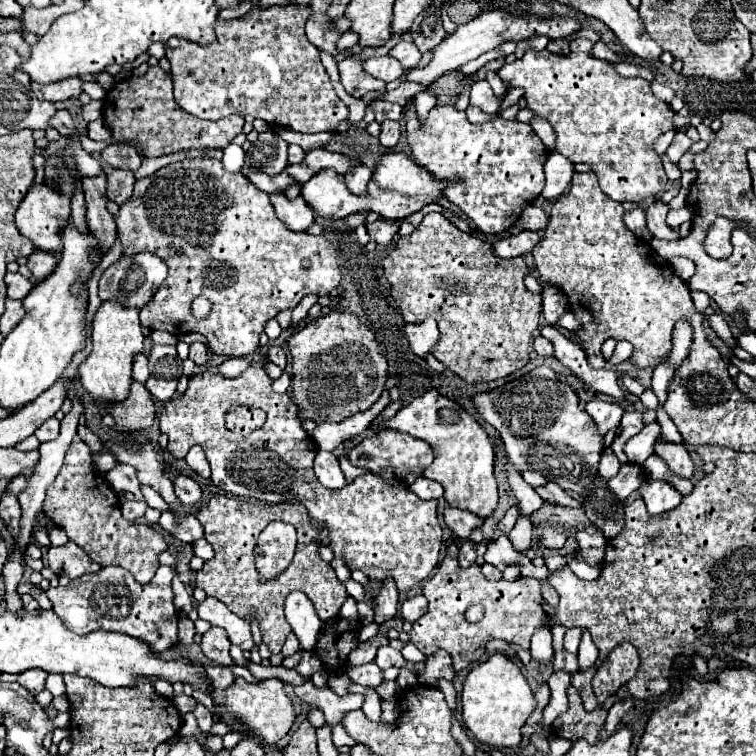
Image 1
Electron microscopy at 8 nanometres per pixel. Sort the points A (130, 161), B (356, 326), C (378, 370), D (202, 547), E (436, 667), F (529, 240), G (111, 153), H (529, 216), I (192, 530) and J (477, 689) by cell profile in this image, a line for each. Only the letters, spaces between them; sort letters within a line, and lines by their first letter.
A G
B C
D
E
F
H
I
J

